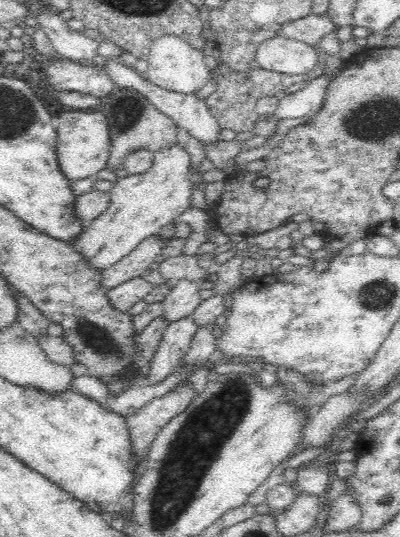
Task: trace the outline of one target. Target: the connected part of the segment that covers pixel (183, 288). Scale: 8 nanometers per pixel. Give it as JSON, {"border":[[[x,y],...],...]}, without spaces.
{"border":[[[182,280],[169,290],[167,298],[161,303],[161,317],[166,320],[166,326],[175,321],[191,317],[196,311],[202,301],[198,286],[199,284],[196,282]]]}

